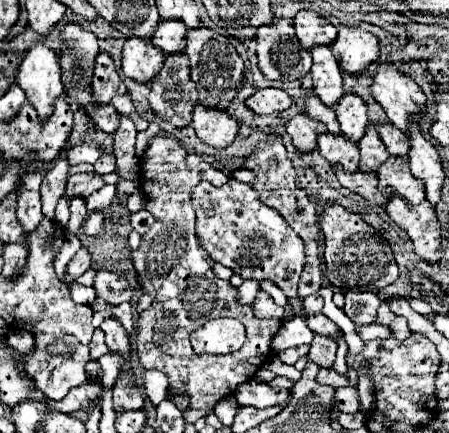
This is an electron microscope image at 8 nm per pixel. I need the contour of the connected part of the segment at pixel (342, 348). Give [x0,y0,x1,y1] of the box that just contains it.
[333,335,348,375]

